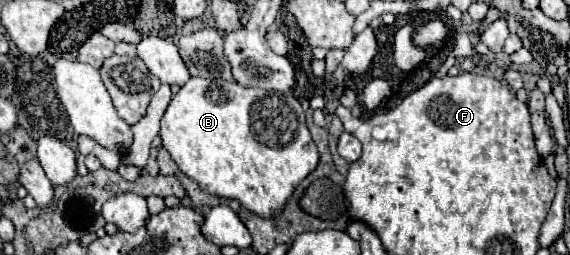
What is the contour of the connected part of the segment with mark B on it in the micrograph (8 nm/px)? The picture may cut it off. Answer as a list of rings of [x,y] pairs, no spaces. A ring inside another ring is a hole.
[[[191,78],[181,86],[161,118],[161,138],[163,148],[169,150],[179,170],[193,178],[203,192],[219,198],[235,198],[243,208],[261,218],[281,214],[299,182],[319,164],[319,150],[307,130],[305,112],[291,92],[243,88],[237,82],[225,80]]]

